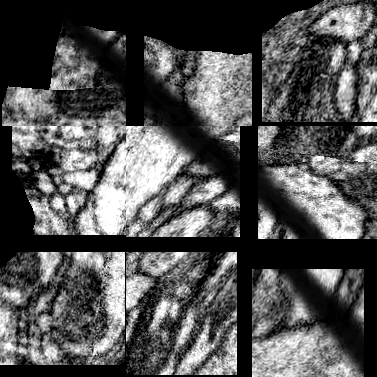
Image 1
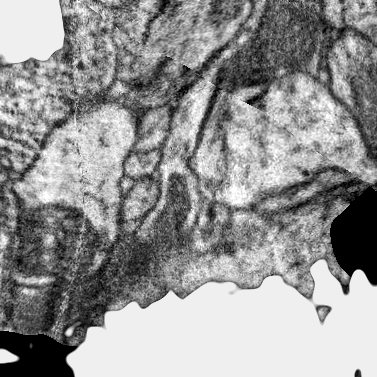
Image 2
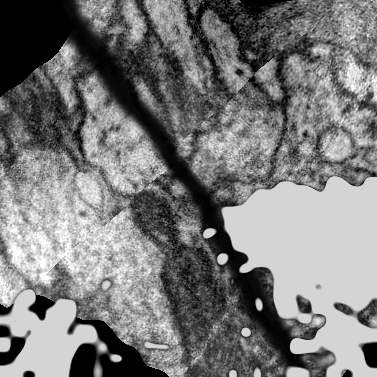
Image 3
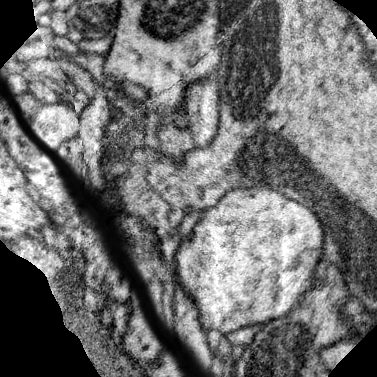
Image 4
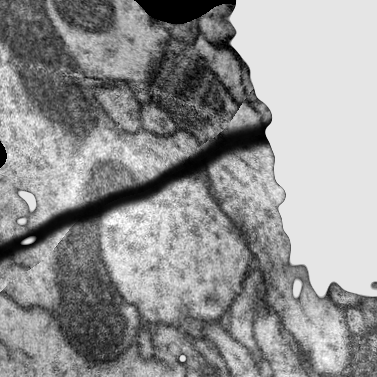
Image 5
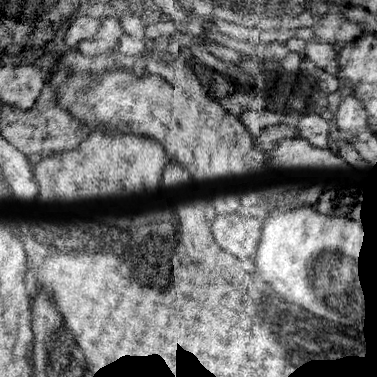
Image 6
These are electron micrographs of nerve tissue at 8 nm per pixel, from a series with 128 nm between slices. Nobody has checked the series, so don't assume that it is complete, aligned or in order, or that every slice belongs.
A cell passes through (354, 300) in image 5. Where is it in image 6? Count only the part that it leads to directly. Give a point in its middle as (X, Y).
(110, 31)

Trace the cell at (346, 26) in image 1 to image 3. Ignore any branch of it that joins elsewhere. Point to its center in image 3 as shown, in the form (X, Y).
(235, 74)

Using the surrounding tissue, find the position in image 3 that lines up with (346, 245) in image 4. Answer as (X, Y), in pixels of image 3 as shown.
(63, 126)

